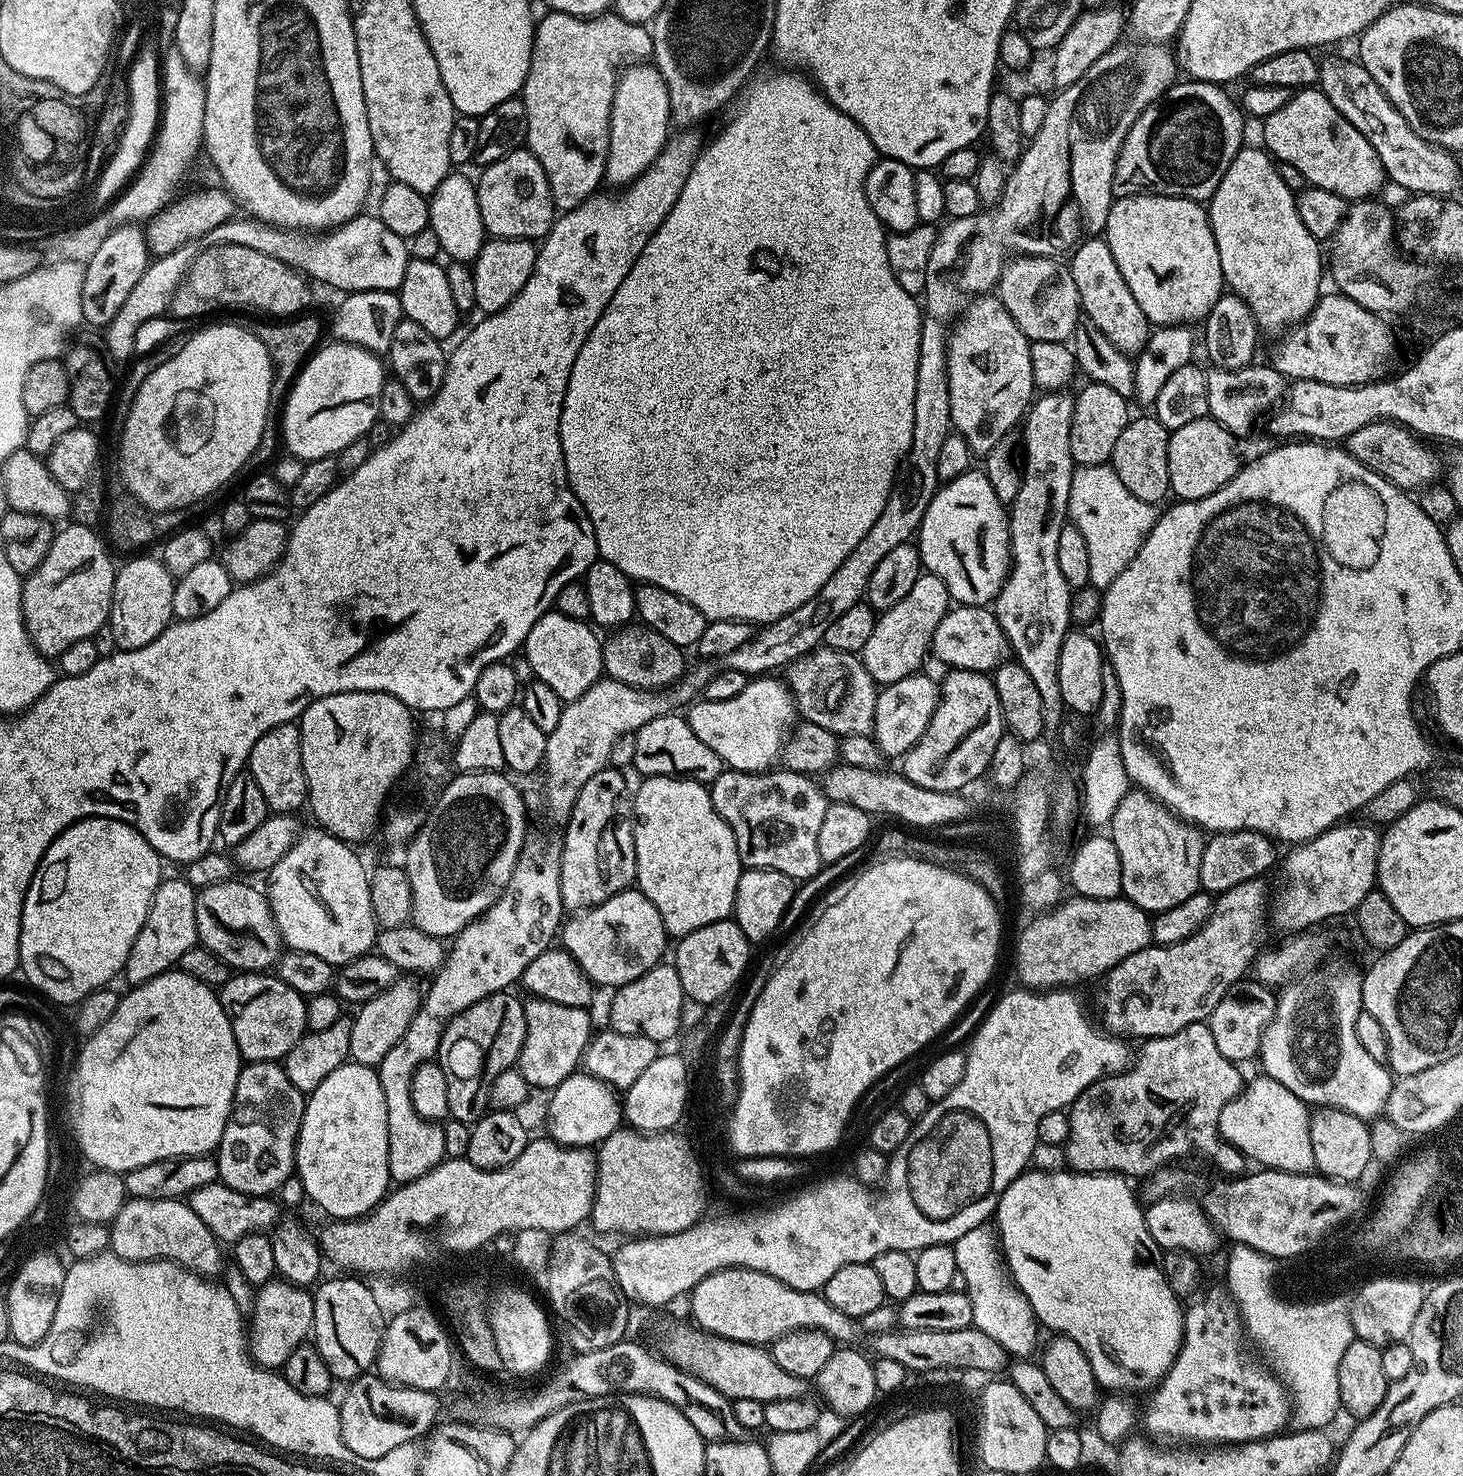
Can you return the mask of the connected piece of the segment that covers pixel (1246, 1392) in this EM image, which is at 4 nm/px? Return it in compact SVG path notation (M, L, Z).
M1224 1290L1199 1296L1184 1308L1184 1341L1168 1373L1151 1389L1152 1397L1144 1414L1142 1410L1142 1424L1144 1420L1147 1435L1157 1436L1152 1437L1157 1441L1173 1440L1176 1446L1237 1446L1283 1433L1294 1412L1289 1389L1271 1367L1259 1364L1248 1349L1250 1340L1236 1300Z

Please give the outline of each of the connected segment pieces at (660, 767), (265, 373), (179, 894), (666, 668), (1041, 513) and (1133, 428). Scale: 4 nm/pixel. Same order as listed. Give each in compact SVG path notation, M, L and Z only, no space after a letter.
M680 714L659 716L646 726L642 726L635 732L634 758L631 767L637 768L641 777L649 776L678 776L681 780L696 780L698 783L711 786L725 771L726 765L706 746L706 742L698 739L698 734L690 730L687 719Z
M212 324L201 332L196 332L187 341L181 343L178 354L169 356L166 362L159 364L138 386L138 394L134 398L134 406L130 406L130 414L123 417L124 429L120 432L120 472L124 475L124 484L132 491L133 501L139 502L149 512L179 512L191 509L191 504L212 496L223 484L228 484L240 472L240 467L251 458L264 436L264 427L268 424L268 412L272 408L272 359L262 346L259 335L248 328L239 328L236 324Z
M185 878L161 879L146 914L146 922L142 922L142 930L138 930L138 938L134 938L134 946L130 946L130 954L124 963L122 976L129 980L129 985L145 984L150 978L175 969L182 956L197 947L196 894L197 889Z
M625 626L609 636L612 637L605 639L602 644L607 679L617 680L631 688L664 690L675 685L685 675L685 653L674 646L670 638L662 638L662 634L643 626Z
M1068 390L1045 392L1031 401L1022 421L1024 428L1024 456L1022 455L1022 475L1018 494L1010 505L1008 529L1012 543L1012 566L1004 585L994 601L994 611L1002 630L1008 639L1008 647L1015 663L1022 665L1026 674L1034 681L1038 694L1042 694L1042 710L1045 725L1059 724L1066 709L1062 690L1058 690L1058 654L1062 654L1062 642L1070 631L1072 619L1073 589L1062 576L1058 566L1058 536L1070 513L1068 503L1072 493L1072 473L1074 465L1070 454L1070 422L1074 418L1076 405L1073 393Z
M1155 415L1140 416L1129 419L1126 430L1118 437L1111 458L1114 474L1134 494L1134 498L1142 498L1142 502L1159 505L1160 500L1170 496L1170 466L1168 465L1168 437L1170 429L1162 426Z

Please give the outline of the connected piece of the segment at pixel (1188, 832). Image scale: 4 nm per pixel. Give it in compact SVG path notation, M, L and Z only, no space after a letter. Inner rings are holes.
M1131 790L1122 798L1110 823L1110 835L1114 846L1118 846L1118 859L1122 862L1123 899L1134 902L1143 912L1155 914L1170 910L1174 906L1182 906L1186 898L1201 891L1198 869L1202 866L1205 833L1195 824L1181 820L1150 793Z

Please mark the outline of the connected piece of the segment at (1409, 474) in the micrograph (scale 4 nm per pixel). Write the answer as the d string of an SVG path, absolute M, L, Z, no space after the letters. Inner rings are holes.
M1376 420L1362 430L1354 430L1346 441L1346 450L1358 462L1386 478L1395 488L1405 490L1424 490L1440 476L1440 460L1427 439L1421 438L1404 427L1390 420Z

